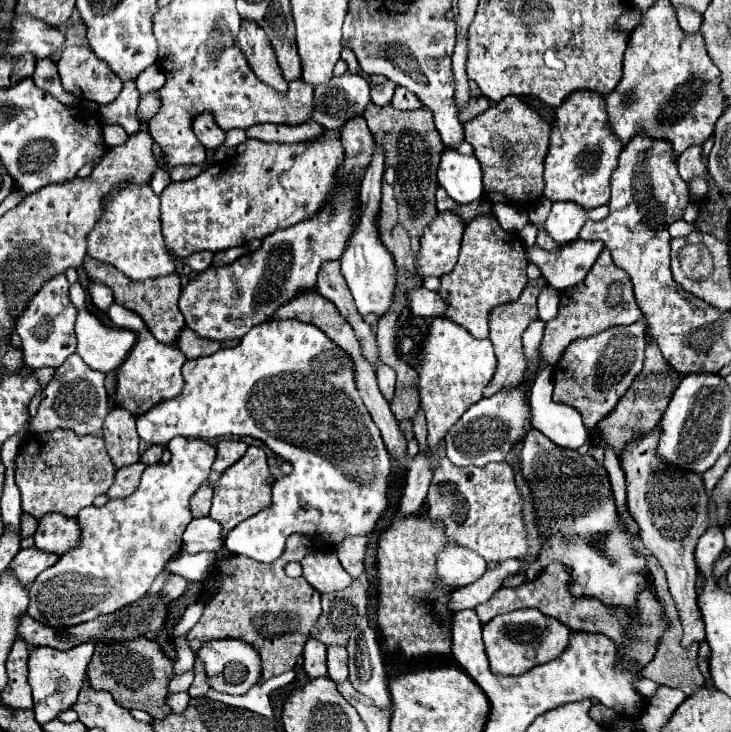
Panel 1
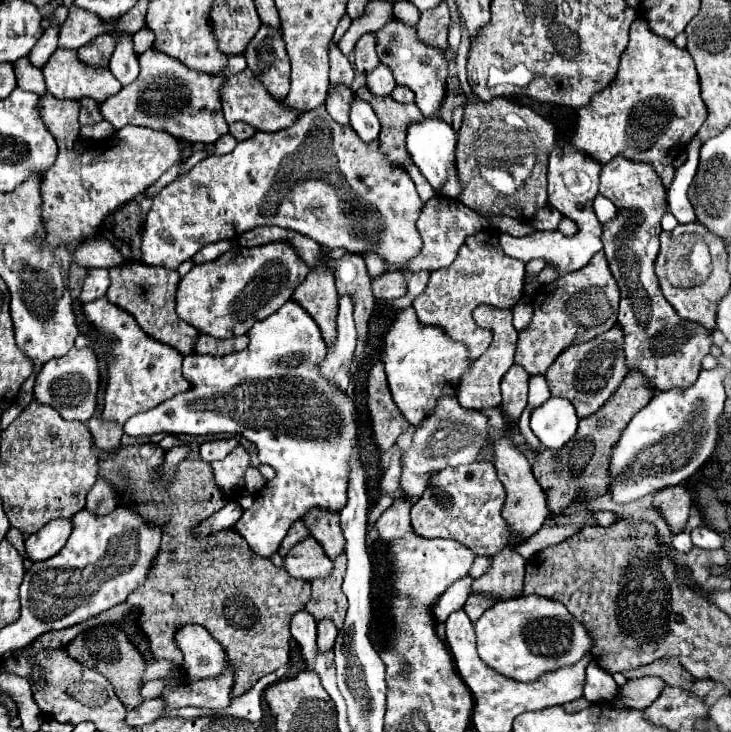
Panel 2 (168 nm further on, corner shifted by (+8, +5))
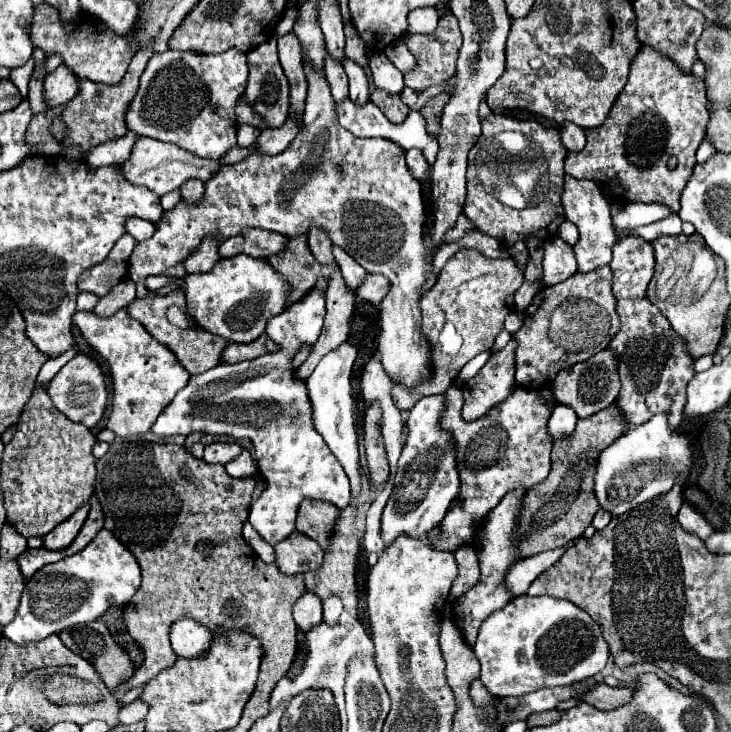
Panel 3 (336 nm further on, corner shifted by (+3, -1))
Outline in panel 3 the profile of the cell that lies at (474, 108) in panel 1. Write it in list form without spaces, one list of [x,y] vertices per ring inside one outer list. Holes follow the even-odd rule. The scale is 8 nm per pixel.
[[[442,92],[442,94],[430,98],[430,100],[426,102],[426,106],[420,108],[420,114],[426,118],[428,134],[432,134],[432,136],[438,134],[438,130],[440,130],[440,128],[438,128],[438,126],[440,126],[440,114],[442,114],[442,108],[446,106],[448,98],[450,98],[450,94],[448,94],[448,92]]]

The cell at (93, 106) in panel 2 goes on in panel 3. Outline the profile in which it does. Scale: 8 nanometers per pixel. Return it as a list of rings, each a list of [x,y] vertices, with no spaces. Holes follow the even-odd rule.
[[[148,48],[136,52],[136,56],[132,58],[130,68],[120,84],[108,86],[108,84],[96,84],[96,82],[84,80],[84,78],[78,80],[78,84],[80,84],[78,94],[64,104],[64,112],[60,114],[62,122],[68,128],[62,146],[78,146],[82,150],[82,156],[86,156],[90,152],[90,148],[110,142],[110,140],[116,140],[116,138],[122,138],[128,132],[124,116],[128,112],[130,102],[134,100],[134,96],[138,92],[138,86],[140,86],[138,80],[142,76],[150,56],[152,56],[152,50],[148,50]]]

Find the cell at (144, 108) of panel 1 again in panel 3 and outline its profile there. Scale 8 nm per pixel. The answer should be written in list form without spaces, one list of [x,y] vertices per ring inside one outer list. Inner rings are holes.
[[[232,48],[220,54],[166,50],[150,58],[140,90],[128,108],[128,130],[172,142],[200,158],[222,158],[237,144],[236,102],[248,80],[248,58]]]

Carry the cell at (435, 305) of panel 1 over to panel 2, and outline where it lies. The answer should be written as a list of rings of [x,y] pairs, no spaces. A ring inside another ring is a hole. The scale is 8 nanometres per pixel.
[[[385,272],[373,278],[373,292],[379,300],[393,300],[407,294],[407,276],[403,272]]]

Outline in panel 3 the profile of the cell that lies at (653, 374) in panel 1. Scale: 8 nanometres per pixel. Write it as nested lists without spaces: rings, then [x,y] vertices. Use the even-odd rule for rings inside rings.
[[[616,404],[612,408],[604,408],[600,414],[592,414],[592,418],[578,420],[576,430],[568,438],[554,442],[552,470],[548,478],[532,490],[528,490],[522,498],[518,528],[514,532],[514,542],[518,544],[518,552],[522,558],[540,554],[544,550],[560,548],[570,540],[580,538],[584,530],[590,526],[594,514],[600,508],[592,494],[596,458],[624,432],[626,422],[618,416],[620,410],[616,408]]]

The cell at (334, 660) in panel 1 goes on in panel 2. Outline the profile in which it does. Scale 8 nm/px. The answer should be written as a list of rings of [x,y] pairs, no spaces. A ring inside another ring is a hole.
[[[327,620],[319,622],[317,624],[317,648],[319,648],[319,652],[333,650],[335,636],[337,636],[337,628],[331,622],[327,622]]]

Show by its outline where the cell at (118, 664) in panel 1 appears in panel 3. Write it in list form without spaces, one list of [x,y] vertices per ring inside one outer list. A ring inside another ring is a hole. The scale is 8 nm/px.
[[[100,620],[62,630],[58,636],[72,652],[86,658],[96,668],[108,690],[114,690],[118,682],[132,676],[132,660],[112,640],[108,628]]]

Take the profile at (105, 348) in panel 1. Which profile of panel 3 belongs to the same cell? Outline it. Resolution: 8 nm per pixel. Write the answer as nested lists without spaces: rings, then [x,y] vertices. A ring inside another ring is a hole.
[[[122,236],[108,258],[94,266],[92,270],[84,270],[78,278],[78,290],[94,292],[96,296],[106,296],[116,284],[128,278],[128,260],[136,246],[136,240],[132,236]]]

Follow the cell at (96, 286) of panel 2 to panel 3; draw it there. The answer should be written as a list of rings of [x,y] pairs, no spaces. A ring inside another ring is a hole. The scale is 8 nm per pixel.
[[[80,292],[78,294],[78,310],[92,310],[94,306],[96,306],[96,302],[98,302],[98,296],[96,294],[92,294],[92,292]]]

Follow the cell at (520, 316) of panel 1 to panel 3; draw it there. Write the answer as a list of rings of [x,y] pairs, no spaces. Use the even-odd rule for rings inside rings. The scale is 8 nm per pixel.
[[[512,338],[506,348],[494,352],[484,368],[466,382],[462,418],[472,422],[484,416],[492,406],[500,404],[514,390],[514,350],[516,340]]]

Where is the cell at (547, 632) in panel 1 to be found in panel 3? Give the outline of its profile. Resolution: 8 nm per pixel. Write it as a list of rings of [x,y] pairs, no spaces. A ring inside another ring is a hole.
[[[516,596],[502,610],[496,610],[482,622],[474,652],[482,664],[480,680],[492,696],[524,696],[544,686],[568,686],[582,682],[598,674],[608,660],[608,644],[602,638],[600,626],[588,612],[574,606],[570,600],[558,600],[552,596]]]

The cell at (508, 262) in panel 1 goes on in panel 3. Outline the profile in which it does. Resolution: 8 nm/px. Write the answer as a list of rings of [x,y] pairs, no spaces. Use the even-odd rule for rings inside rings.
[[[462,248],[458,250],[446,266],[440,270],[438,282],[420,298],[422,310],[422,334],[430,344],[432,374],[420,386],[406,388],[400,382],[392,382],[392,398],[400,410],[410,410],[420,398],[430,394],[444,394],[444,390],[454,382],[462,366],[476,354],[492,350],[494,338],[504,330],[504,318],[514,310],[514,292],[524,282],[522,272],[518,272],[512,258],[486,258],[478,250]],[[446,322],[452,322],[462,334],[462,348],[456,356],[444,356],[438,348],[438,334]]]

